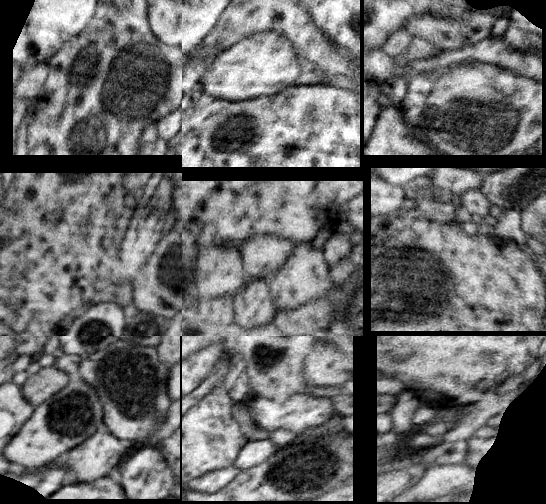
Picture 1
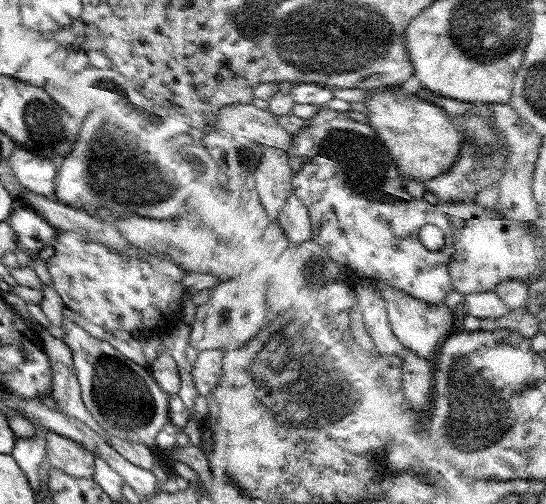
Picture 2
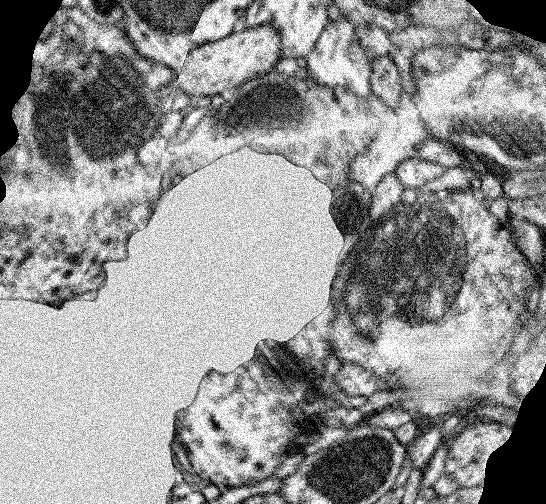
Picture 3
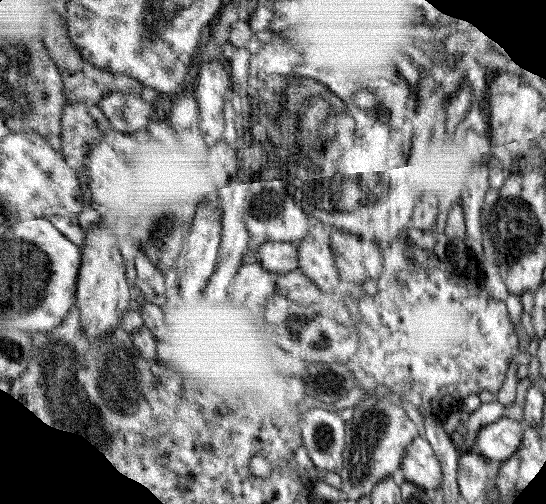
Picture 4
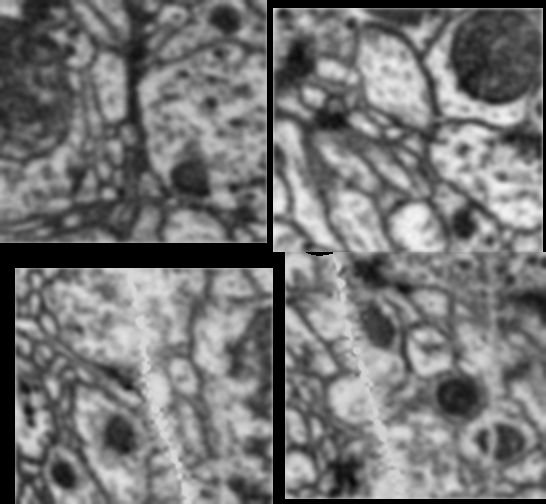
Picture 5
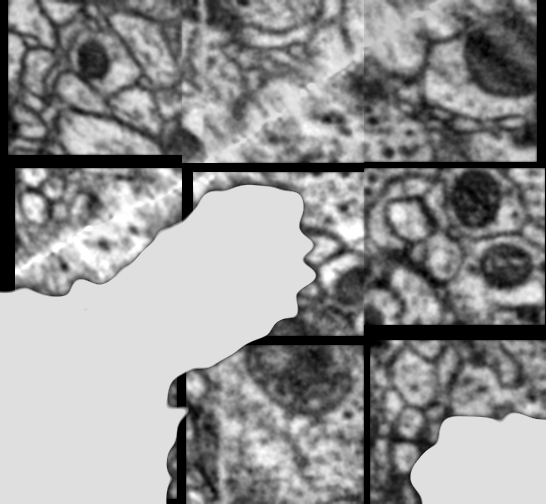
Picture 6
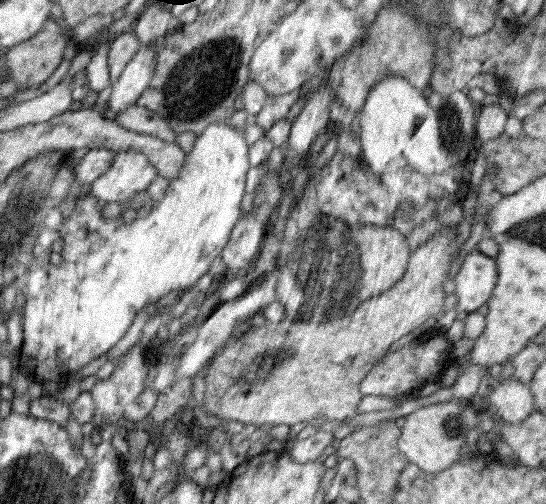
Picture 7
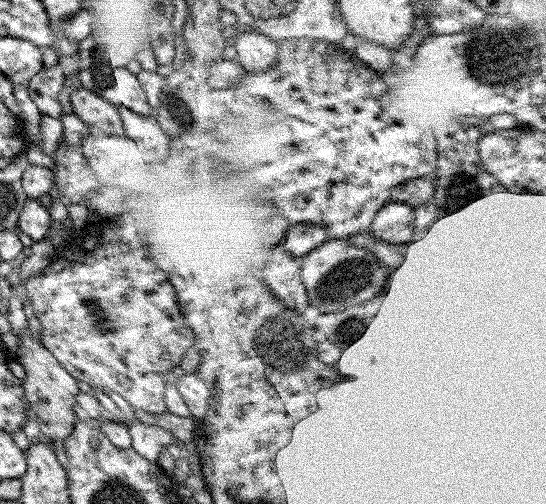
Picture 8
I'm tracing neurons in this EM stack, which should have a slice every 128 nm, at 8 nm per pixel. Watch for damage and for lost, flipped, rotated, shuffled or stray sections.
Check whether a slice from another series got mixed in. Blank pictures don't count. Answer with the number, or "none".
7

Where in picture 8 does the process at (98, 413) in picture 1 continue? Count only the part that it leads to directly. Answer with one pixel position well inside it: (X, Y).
(20, 61)

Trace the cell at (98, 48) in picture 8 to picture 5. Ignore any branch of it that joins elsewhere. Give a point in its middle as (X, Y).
(383, 334)

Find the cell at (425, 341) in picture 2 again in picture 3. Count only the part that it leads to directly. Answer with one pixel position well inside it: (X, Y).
(399, 136)

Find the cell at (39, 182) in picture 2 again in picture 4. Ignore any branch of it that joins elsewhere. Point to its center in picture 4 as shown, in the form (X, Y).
(421, 466)

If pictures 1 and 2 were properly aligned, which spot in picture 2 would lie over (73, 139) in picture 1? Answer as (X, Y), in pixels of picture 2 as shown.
(248, 11)

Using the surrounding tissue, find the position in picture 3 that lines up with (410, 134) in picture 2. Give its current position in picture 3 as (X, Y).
(253, 61)

